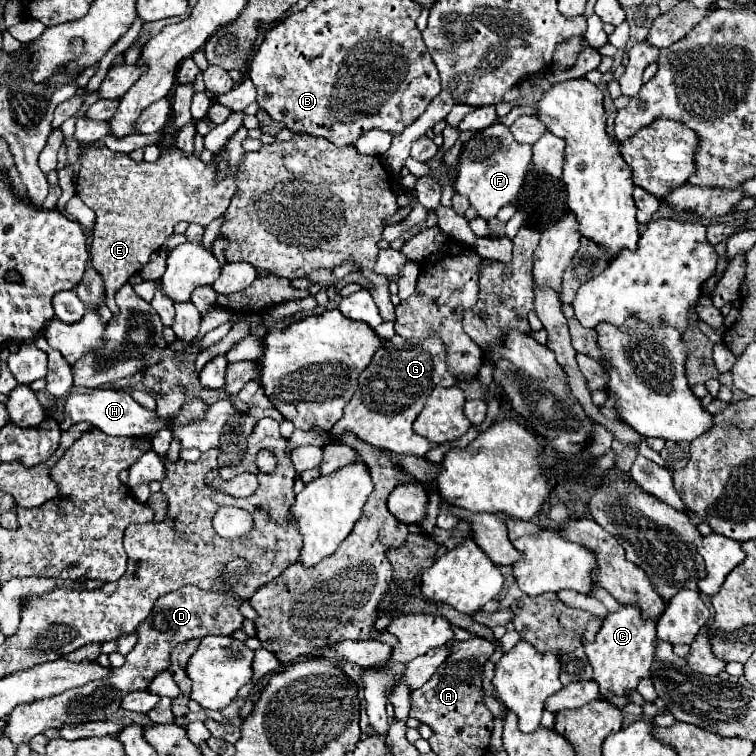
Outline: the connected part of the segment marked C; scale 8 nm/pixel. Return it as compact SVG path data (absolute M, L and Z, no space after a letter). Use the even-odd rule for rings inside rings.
M622 605L620 611L610 613L596 633L594 643L582 643L586 657L594 669L592 681L598 683L600 699L608 699L612 695L624 697L632 693L640 679L650 677L650 665L654 661L656 651L656 635L654 635L656 623L650 619L642 619L638 607L634 605Z

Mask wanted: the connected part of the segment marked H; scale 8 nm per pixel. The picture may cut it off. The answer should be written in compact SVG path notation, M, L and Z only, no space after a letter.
M94 389L90 393L72 393L72 395L66 397L66 403L64 403L64 423L60 423L60 427L68 429L74 423L88 421L96 429L100 429L102 433L112 435L112 437L138 437L138 435L144 435L144 433L154 433L154 431L160 431L164 427L170 427L170 423L190 423L190 417L202 417L202 415L206 415L206 407L208 405L202 403L200 399L192 399L176 415L172 415L166 421L160 421L156 417L156 411L144 409L126 391Z

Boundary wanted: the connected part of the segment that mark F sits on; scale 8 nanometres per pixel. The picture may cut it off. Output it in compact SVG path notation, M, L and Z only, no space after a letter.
M494 123L482 131L478 131L462 149L462 155L460 155L460 161L458 161L458 179L454 181L454 189L456 193L468 197L470 205L478 211L480 217L484 219L490 219L498 213L500 207L508 205L508 203L514 203L522 185L524 185L524 177L528 173L528 165L530 165L530 159L532 159L532 149L530 145L522 145L518 143L512 135L510 135L510 129L504 127L502 123Z

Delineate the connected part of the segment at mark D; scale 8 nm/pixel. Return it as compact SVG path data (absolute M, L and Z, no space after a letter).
M182 587L168 595L162 595L150 615L138 625L138 643L126 655L126 663L118 669L112 669L112 675L102 681L92 681L76 689L68 689L60 695L50 699L40 699L28 705L18 705L6 719L6 727L2 737L10 739L14 745L30 743L30 739L46 729L60 729L62 725L86 723L86 721L104 721L114 711L120 709L122 697L128 691L144 691L154 675L164 671L170 665L170 651L178 643L192 639L192 637L206 637L206 635L232 635L236 629L242 627L242 613L240 613L240 599L232 595L218 595L218 591L202 591L198 587Z

